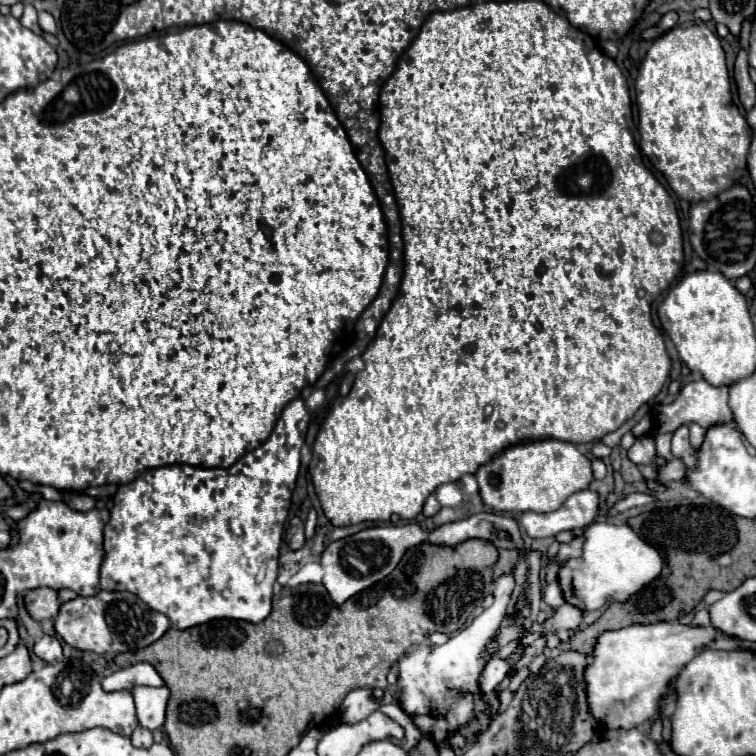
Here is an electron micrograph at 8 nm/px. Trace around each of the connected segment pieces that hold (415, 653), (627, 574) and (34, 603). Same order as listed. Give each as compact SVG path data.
M505 572L493 580L493 604L483 610L481 616L473 620L471 626L451 636L443 646L429 648L425 644L411 648L401 660L401 676L399 676L399 702L405 714L413 718L413 722L425 732L427 738L433 742L441 742L453 734L459 726L469 722L473 716L481 716L487 704L481 700L479 692L479 674L485 668L481 660L481 652L485 644L493 638L499 622L505 616L507 602L511 598L515 586L515 578L511 572Z
M595 522L587 526L583 534L583 556L559 562L557 582L567 604L587 614L591 610L599 610L601 606L605 606L607 600L627 602L627 598L635 596L643 586L659 578L663 570L661 554L651 544L641 540L627 524L617 526L609 522Z
M35 588L29 590L23 598L25 608L29 612L29 616L37 622L45 620L45 618L53 618L59 612L59 600L57 600L57 592L51 588Z

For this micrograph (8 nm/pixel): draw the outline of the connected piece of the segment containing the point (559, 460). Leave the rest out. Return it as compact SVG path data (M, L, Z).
M535 440L515 444L477 470L479 494L485 506L495 512L553 512L571 494L585 490L591 480L591 462L569 442Z

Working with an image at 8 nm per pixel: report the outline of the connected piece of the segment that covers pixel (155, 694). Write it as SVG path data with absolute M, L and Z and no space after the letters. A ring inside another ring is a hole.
M135 686L131 690L137 706L137 718L143 728L155 730L165 722L165 706L169 700L169 688L151 688L151 686Z

